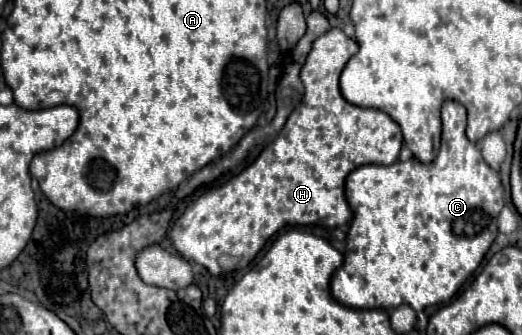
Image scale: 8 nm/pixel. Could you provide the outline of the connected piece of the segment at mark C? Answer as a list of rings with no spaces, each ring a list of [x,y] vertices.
[[[444,101],[442,103],[442,141],[440,141],[440,151],[438,151],[438,155],[434,157],[432,163],[424,165],[424,163],[416,161],[416,159],[410,159],[406,163],[398,161],[398,163],[392,163],[392,165],[362,165],[362,167],[354,169],[346,177],[346,201],[348,201],[348,205],[352,209],[354,219],[352,219],[352,225],[350,225],[348,237],[346,237],[344,263],[334,273],[332,283],[330,283],[330,293],[338,303],[342,303],[346,307],[352,307],[352,309],[396,309],[398,305],[406,303],[412,309],[422,311],[424,307],[440,305],[440,303],[450,301],[458,293],[458,289],[470,279],[470,275],[478,269],[478,265],[482,263],[486,251],[490,249],[492,241],[498,235],[496,221],[498,221],[500,209],[504,207],[504,189],[502,189],[498,173],[482,159],[480,149],[474,143],[468,141],[464,131],[466,131],[466,109],[458,101]]]

